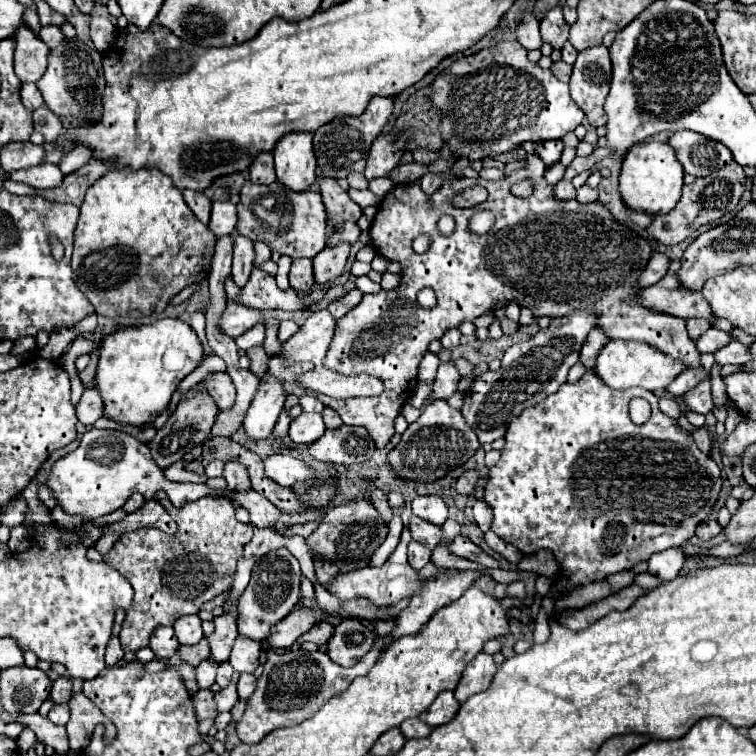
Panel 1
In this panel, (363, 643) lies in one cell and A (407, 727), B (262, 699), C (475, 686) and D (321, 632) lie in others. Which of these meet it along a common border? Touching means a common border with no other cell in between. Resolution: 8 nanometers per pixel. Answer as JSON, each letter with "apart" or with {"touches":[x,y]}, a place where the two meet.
{"A":"apart","B":{"touches":[351,666]},"C":"apart","D":{"touches":[331,636]}}

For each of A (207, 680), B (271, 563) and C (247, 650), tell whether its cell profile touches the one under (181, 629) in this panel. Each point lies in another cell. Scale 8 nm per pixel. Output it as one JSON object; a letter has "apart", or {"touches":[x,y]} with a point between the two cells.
{"A":"apart","B":"apart","C":"apart"}

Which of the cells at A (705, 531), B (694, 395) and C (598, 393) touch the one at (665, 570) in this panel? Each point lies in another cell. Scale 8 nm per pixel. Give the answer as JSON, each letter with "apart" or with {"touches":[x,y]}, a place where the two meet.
{"A":"apart","B":"apart","C":{"touches":[663,550]}}

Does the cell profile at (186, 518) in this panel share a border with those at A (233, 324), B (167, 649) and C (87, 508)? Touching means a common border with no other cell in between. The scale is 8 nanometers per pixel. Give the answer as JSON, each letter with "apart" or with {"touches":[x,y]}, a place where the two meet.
{"A":"apart","B":{"touches":[156,629]},"C":{"touches":[184,503]}}

